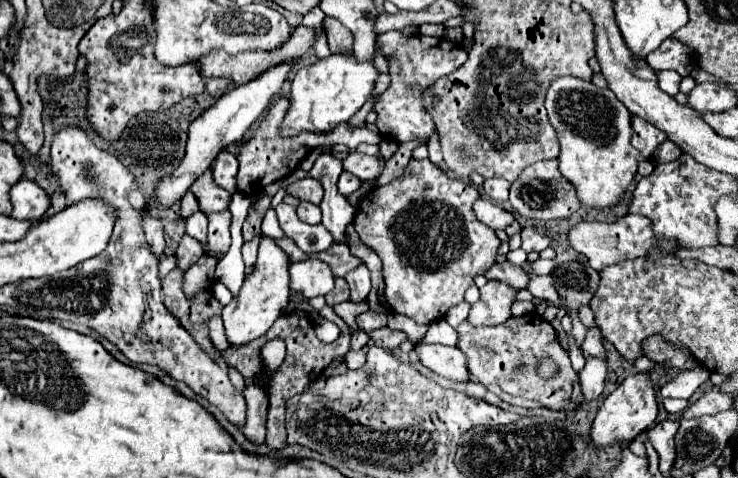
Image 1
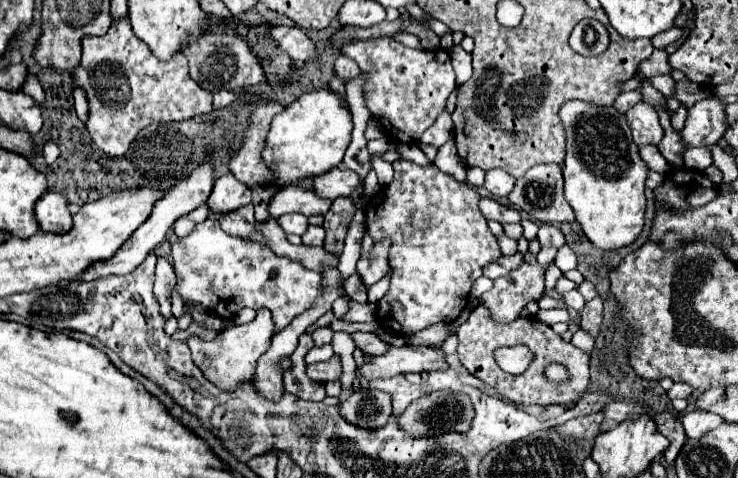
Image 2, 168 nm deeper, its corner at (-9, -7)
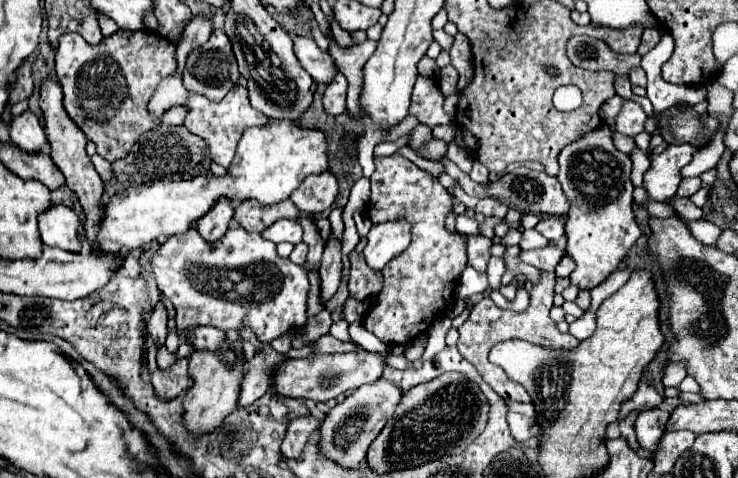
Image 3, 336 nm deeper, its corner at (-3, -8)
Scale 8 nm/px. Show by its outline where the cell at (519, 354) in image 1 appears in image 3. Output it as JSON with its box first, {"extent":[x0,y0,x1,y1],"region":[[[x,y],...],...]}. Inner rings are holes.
{"extent":[458,272,578,402],"region":[[[540,272],[540,280],[538,284],[532,286],[532,292],[530,292],[530,304],[524,312],[514,312],[514,310],[502,310],[498,308],[488,296],[482,298],[470,312],[470,318],[458,328],[460,332],[460,340],[458,340],[458,350],[460,354],[472,362],[476,366],[476,370],[482,374],[482,378],[490,384],[490,388],[502,396],[504,400],[516,400],[516,402],[530,402],[530,396],[528,392],[520,386],[520,384],[514,384],[506,372],[502,372],[502,368],[498,366],[492,366],[490,360],[488,360],[488,352],[494,344],[498,342],[504,342],[504,340],[510,340],[510,338],[522,338],[526,342],[532,342],[532,344],[542,344],[546,348],[576,348],[578,346],[578,340],[570,334],[562,334],[556,324],[552,322],[550,318],[550,308],[552,308],[552,300],[554,300],[554,286],[556,286],[556,274],[554,272]]]}

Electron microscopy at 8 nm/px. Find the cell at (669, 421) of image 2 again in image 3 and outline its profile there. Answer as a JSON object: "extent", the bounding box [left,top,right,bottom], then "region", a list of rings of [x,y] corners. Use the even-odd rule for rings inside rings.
{"extent":[634,408,670,452],"region":[[[652,408],[638,414],[638,420],[634,422],[634,426],[636,426],[638,442],[644,450],[650,450],[650,452],[656,450],[656,444],[664,436],[668,418],[670,418],[670,412],[662,408]]]}

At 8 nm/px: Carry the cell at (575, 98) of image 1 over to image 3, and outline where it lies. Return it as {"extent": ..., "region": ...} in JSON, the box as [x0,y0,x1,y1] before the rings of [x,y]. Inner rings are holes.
{"extent":[558,124,640,290],"region":[[[606,124],[566,146],[558,160],[558,180],[570,202],[566,222],[566,254],[576,262],[570,282],[580,290],[592,290],[618,268],[620,260],[640,236],[640,228],[636,226],[632,212],[632,160],[612,144],[610,128]]]}

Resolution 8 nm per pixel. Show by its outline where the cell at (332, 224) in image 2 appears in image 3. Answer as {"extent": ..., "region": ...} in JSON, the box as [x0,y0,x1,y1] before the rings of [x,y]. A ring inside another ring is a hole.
{"extent":[318,238,342,304],"region":[[[330,238],[328,246],[324,248],[322,254],[322,266],[318,270],[320,274],[320,294],[322,294],[322,302],[326,304],[338,290],[340,280],[342,280],[342,254],[340,254],[340,240]]]}

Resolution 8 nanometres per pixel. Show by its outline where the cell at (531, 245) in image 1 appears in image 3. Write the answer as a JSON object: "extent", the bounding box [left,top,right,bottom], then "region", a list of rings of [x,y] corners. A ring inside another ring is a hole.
{"extent":[536,216,566,242],"region":[[[550,216],[550,218],[542,218],[538,224],[536,224],[536,230],[546,236],[550,242],[556,242],[562,234],[564,234],[564,222],[566,222],[566,216],[562,218],[556,218],[556,216]]]}

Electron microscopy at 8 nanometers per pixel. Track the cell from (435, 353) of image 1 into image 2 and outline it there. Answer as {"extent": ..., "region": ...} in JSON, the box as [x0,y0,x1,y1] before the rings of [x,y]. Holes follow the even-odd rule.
{"extent":[358,347,448,379],"region":[[[392,347],[388,353],[366,359],[362,369],[358,369],[360,377],[372,379],[386,379],[398,373],[422,373],[422,371],[438,371],[446,369],[448,361],[442,351],[436,347]]]}

